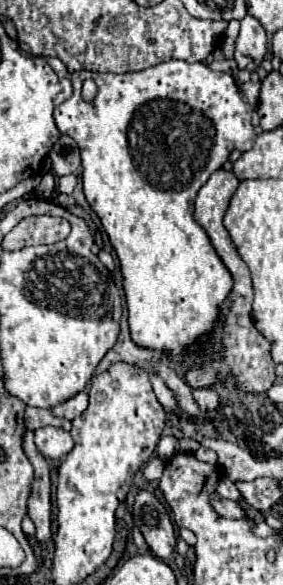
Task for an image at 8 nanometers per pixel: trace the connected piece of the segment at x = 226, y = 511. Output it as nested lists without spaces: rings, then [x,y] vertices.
[[[216,493],[212,495],[212,509],[216,509],[216,513],[220,513],[220,517],[228,517],[228,519],[240,519],[240,517],[246,517],[244,509],[242,509],[236,501],[220,499]]]

